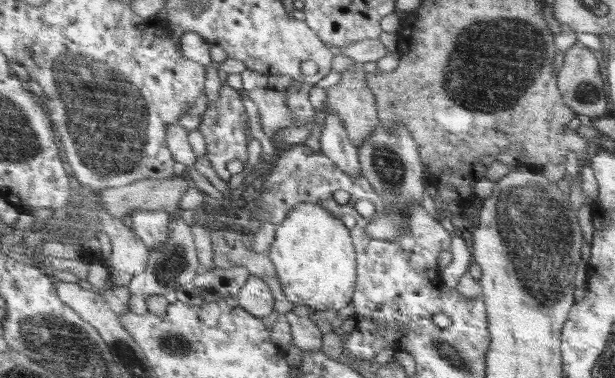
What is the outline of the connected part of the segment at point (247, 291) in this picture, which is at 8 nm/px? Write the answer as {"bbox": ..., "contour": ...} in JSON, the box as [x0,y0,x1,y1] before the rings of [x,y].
{"bbox":[236,275,275,318],"contour":[[[255,275],[246,280],[236,298],[240,306],[257,318],[266,317],[273,311],[275,296],[267,282]]]}

